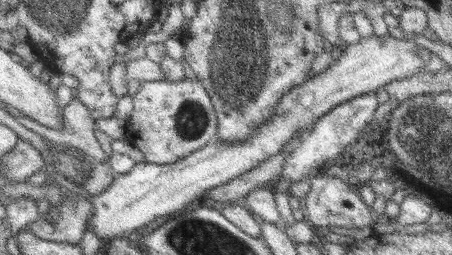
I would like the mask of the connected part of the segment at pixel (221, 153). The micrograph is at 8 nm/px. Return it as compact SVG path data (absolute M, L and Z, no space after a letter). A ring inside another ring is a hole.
M370 36L360 37L358 42L348 44L342 48L341 53L334 54L332 64L328 66L323 73L314 73L300 86L294 86L294 89L286 92L283 98L278 100L274 112L270 114L270 118L260 124L256 128L256 132L246 138L244 142L210 142L187 154L185 157L172 162L172 164L153 165L144 161L134 163L133 167L124 174L116 175L112 182L101 192L92 198L92 207L94 213L87 223L87 228L99 239L114 239L115 237L125 237L133 230L140 228L157 217L167 218L178 212L183 212L193 205L202 201L202 195L215 186L223 185L232 178L252 169L264 159L282 151L282 145L292 137L292 135L300 136L300 132L308 130L308 127L320 117L320 115L330 111L332 107L338 106L340 103L356 98L360 94L374 93L380 86L388 84L393 80L400 80L414 74L414 72L422 71L425 64L416 53L417 46L411 38L399 40L391 37Z

